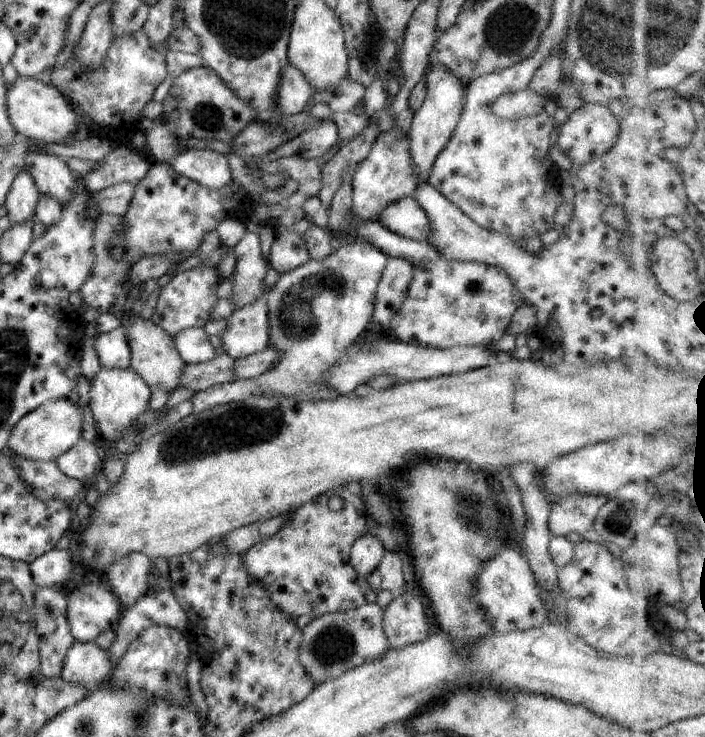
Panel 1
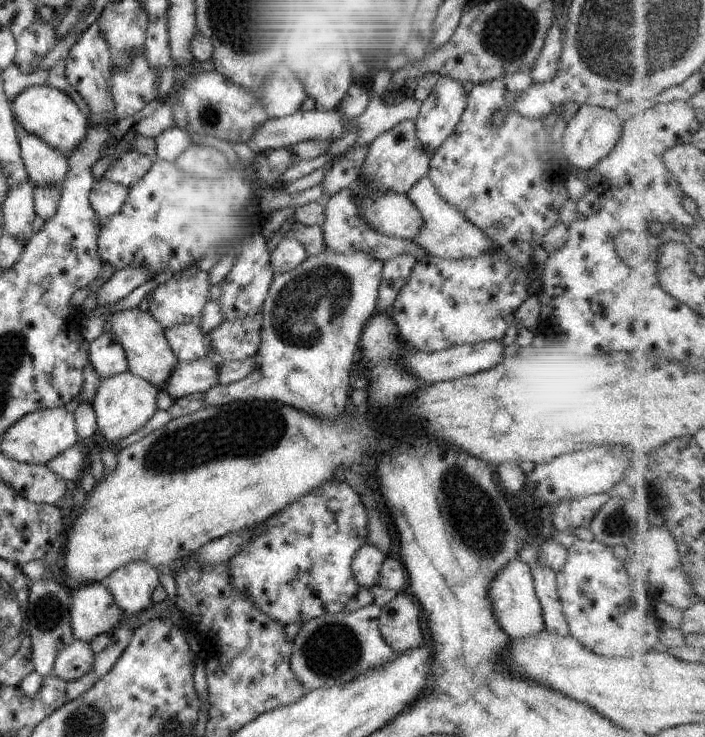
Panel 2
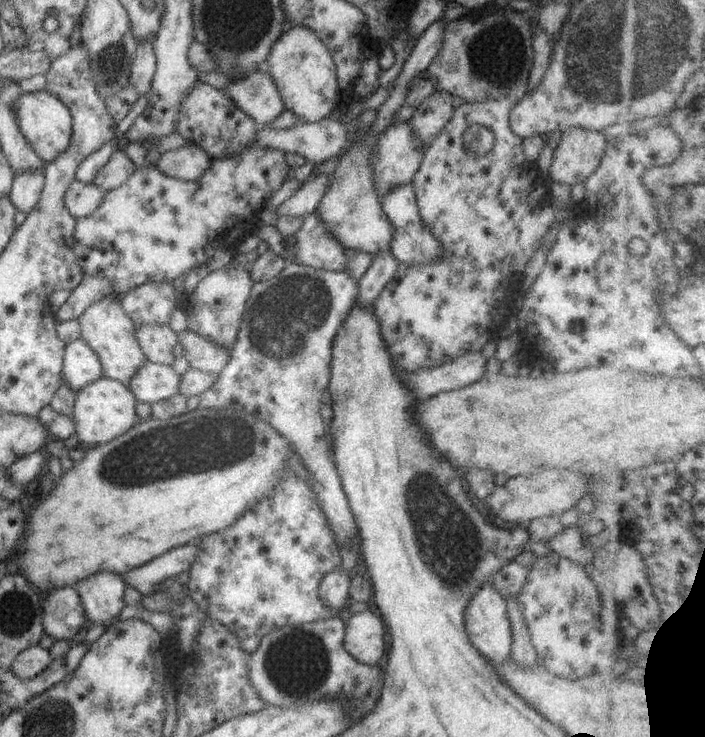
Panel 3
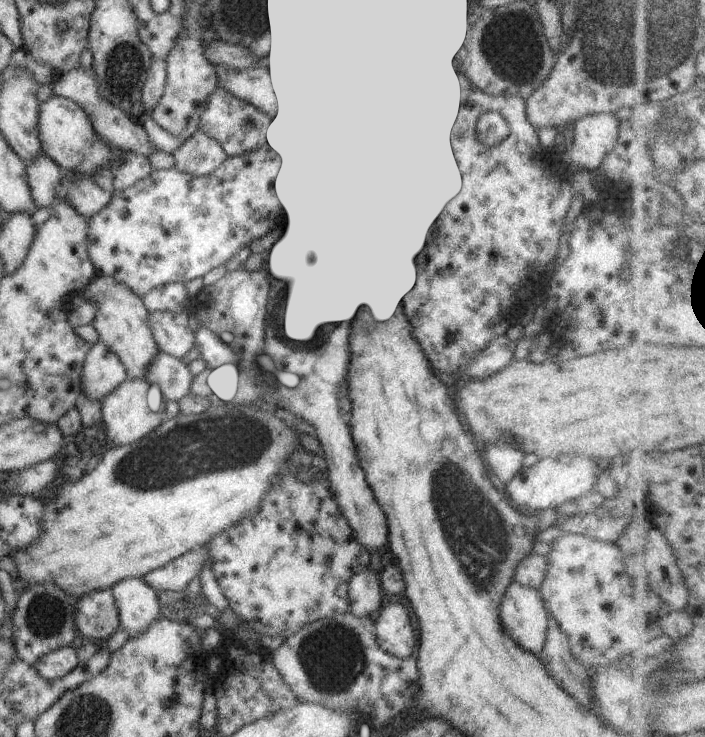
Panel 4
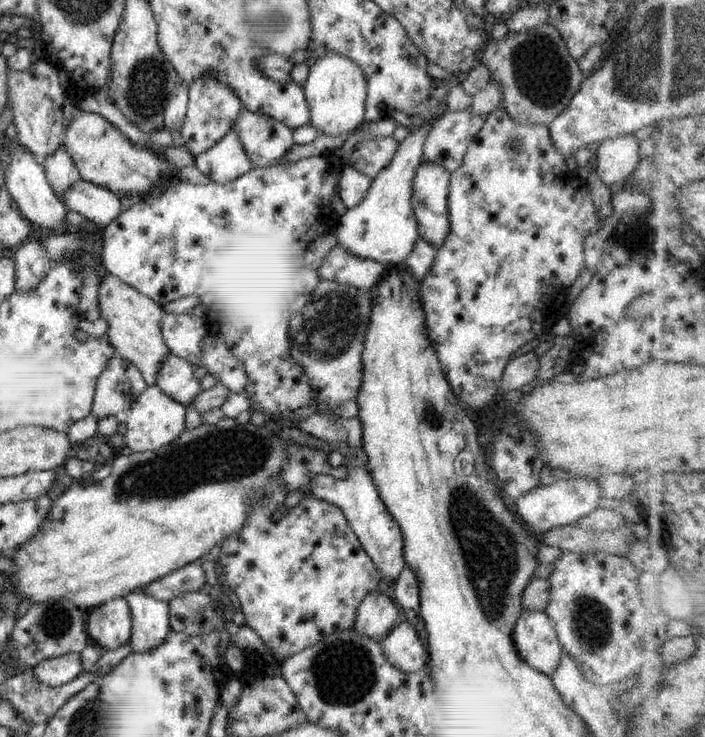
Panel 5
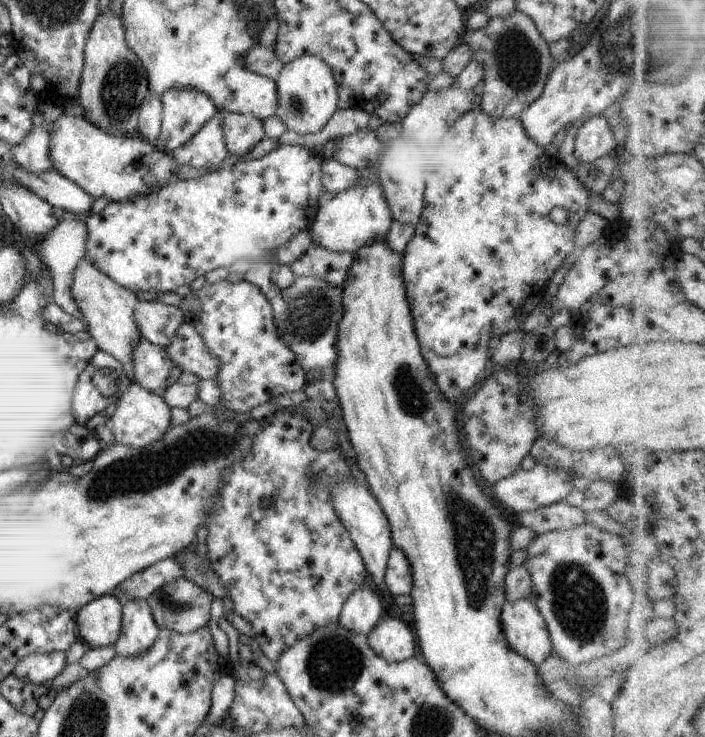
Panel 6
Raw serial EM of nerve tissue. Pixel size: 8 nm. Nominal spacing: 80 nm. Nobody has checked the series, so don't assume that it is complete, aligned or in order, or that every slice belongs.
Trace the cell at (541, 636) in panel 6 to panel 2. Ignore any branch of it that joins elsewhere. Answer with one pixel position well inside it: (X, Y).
(517, 610)

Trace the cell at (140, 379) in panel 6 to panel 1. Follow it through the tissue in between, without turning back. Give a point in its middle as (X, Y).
(199, 376)

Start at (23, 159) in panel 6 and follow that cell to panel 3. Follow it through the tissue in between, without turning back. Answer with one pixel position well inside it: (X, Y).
(27, 187)

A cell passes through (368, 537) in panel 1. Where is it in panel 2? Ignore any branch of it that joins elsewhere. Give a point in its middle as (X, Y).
(367, 562)

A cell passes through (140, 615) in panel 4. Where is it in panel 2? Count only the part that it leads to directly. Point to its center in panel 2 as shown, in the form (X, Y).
(131, 587)

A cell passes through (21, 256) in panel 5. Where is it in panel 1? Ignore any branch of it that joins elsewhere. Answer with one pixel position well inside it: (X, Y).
(21, 200)

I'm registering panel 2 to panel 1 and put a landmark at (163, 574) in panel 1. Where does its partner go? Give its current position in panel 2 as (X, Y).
(163, 574)

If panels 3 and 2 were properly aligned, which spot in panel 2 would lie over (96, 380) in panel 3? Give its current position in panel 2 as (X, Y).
(120, 378)

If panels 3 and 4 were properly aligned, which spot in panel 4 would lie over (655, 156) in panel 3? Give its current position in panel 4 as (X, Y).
(671, 136)

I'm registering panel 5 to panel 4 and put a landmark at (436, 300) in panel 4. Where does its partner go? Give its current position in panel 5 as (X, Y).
(456, 315)

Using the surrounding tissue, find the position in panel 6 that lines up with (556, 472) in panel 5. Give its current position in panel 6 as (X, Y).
(540, 454)

